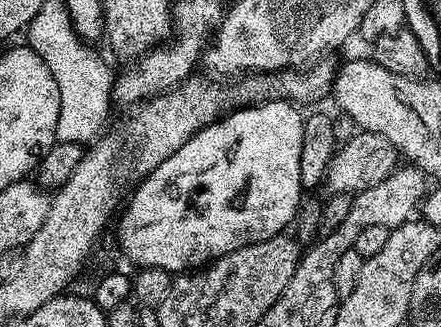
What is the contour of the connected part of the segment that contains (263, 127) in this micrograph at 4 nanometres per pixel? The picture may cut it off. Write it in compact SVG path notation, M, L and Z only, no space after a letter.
M288 101L245 105L194 133L183 149L171 153L163 165L138 182L141 184L130 197L117 227L122 253L141 269L185 273L238 251L248 243L262 243L282 234L285 226L298 218L297 206L303 194L299 153L303 149L305 121L302 112L297 111L300 110Z

